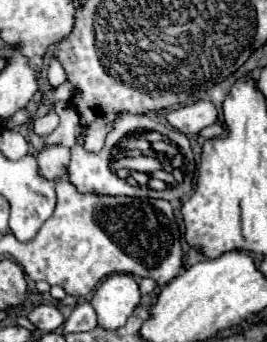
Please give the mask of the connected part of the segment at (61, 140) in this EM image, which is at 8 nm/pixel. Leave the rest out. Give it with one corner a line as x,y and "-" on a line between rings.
60,101
54,106
56,114
60,116
60,124
44,139
46,146
73,146
80,132
79,117
74,108
70,108
70,101

